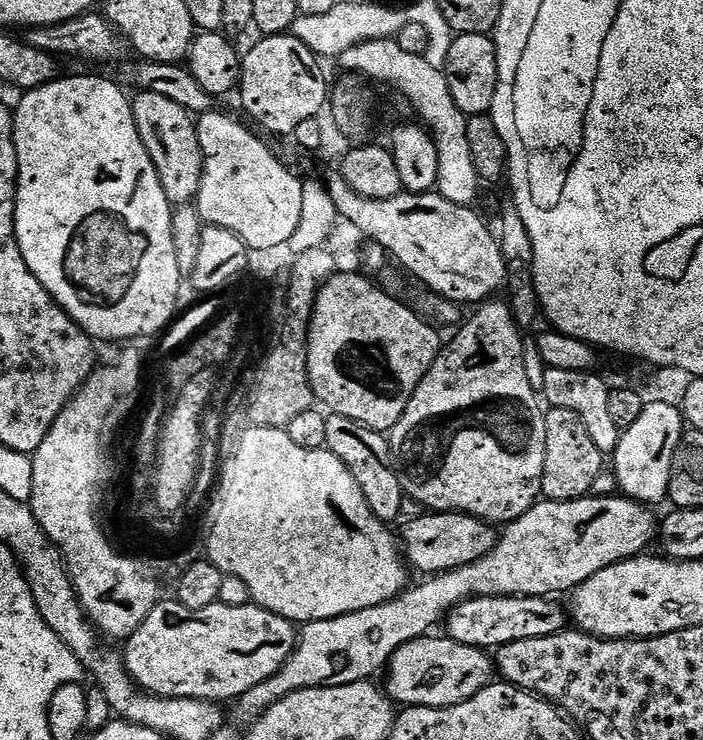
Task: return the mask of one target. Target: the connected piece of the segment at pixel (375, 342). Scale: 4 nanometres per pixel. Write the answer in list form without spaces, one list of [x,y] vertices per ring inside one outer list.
[[[337,271],[316,296],[312,322],[308,325],[308,377],[313,397],[329,413],[345,416],[373,428],[375,432],[388,434],[400,421],[418,386],[426,378],[440,353],[442,340],[436,337],[435,330],[422,317],[415,316],[406,305],[387,296],[378,285],[371,284],[367,275],[357,272]]]

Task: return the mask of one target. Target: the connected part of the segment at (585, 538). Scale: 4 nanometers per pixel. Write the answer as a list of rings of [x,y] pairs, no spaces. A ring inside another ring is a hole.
[[[595,494],[589,495],[583,500],[545,500],[541,499],[539,502],[532,505],[530,510],[526,510],[526,514],[522,514],[518,519],[512,521],[499,533],[496,546],[490,550],[490,554],[486,554],[482,558],[478,558],[478,562],[470,562],[461,568],[455,568],[449,572],[441,572],[433,575],[425,584],[420,584],[409,587],[407,590],[400,593],[396,599],[386,602],[382,606],[372,606],[366,610],[358,610],[354,614],[342,614],[338,618],[330,618],[329,620],[319,620],[313,624],[303,625],[302,631],[298,636],[298,643],[296,649],[290,654],[290,658],[277,672],[270,678],[266,678],[266,682],[258,682],[258,686],[254,686],[250,690],[246,690],[246,694],[242,694],[238,698],[238,703],[235,705],[236,716],[240,720],[248,720],[247,722],[255,721],[259,716],[267,710],[272,704],[277,704],[280,700],[285,700],[292,692],[298,690],[306,690],[307,688],[331,688],[333,684],[353,684],[359,680],[372,680],[375,677],[375,672],[383,673],[386,665],[391,661],[392,656],[399,648],[406,642],[411,640],[419,640],[422,636],[427,636],[433,631],[432,628],[436,623],[443,621],[445,617],[451,613],[452,609],[458,607],[464,600],[472,600],[475,596],[547,596],[549,598],[559,597],[559,592],[571,593],[582,582],[586,582],[590,578],[594,578],[594,574],[598,574],[602,570],[606,570],[610,566],[620,564],[624,560],[633,560],[636,556],[641,555],[645,551],[644,548],[648,543],[653,543],[654,537],[658,532],[658,520],[652,517],[653,509],[645,506],[638,500],[625,498],[620,494],[613,494],[610,496],[597,496]]]

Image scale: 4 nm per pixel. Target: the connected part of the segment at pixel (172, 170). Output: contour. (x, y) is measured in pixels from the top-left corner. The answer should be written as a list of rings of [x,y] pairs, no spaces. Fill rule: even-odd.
[[[140,92],[136,96],[133,99],[132,112],[139,136],[159,172],[163,190],[168,196],[190,194],[195,197],[200,186],[200,175],[204,171],[204,156],[193,113],[160,94]]]

